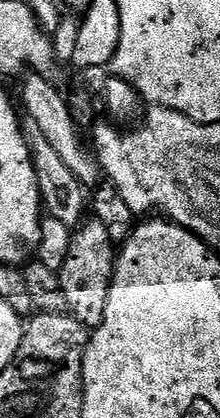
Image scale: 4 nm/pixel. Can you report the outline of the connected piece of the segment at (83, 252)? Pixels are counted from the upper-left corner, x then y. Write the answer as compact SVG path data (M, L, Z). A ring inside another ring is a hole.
M96 218L74 229L69 242L69 254L65 254L63 269L59 273L61 290L65 290L65 300L70 315L75 316L89 330L97 329L105 318L105 306L109 302L111 279L115 276L117 245L109 238L102 222Z

